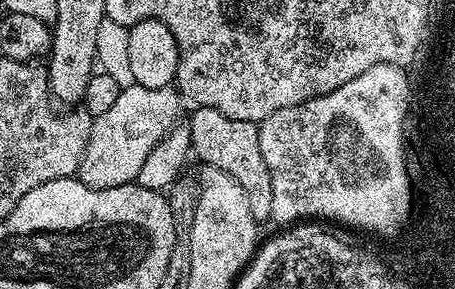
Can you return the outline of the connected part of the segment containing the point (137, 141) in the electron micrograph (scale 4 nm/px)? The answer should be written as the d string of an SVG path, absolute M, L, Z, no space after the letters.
M129 84L122 89L119 100L107 108L107 112L96 115L93 119L91 137L87 148L81 157L81 164L77 168L76 177L81 179L83 184L98 190L99 188L115 188L128 182L136 182L139 176L139 168L143 168L143 160L151 153L151 148L163 140L174 129L177 117L181 114L183 99L173 86L164 86L156 90L155 88L143 88L136 84Z

